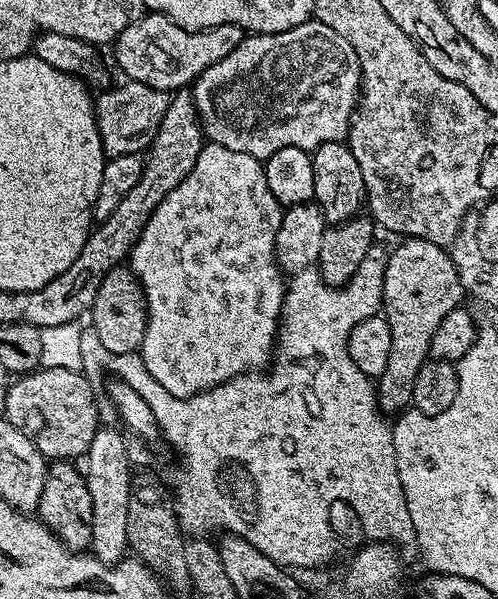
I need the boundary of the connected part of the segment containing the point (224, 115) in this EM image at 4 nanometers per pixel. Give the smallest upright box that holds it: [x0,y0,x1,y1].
[190,19,361,159]

